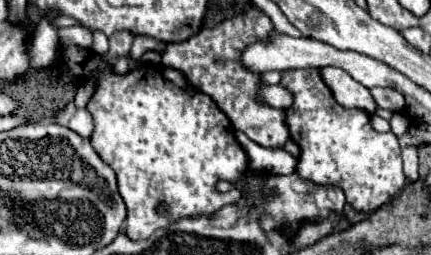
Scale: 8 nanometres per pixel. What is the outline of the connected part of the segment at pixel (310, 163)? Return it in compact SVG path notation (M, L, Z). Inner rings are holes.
M319 69L283 71L281 85L295 95L293 105L287 109L285 121L289 125L291 139L301 149L295 169L301 179L313 181L321 187L341 187L347 203L361 213L379 209L401 191L405 185L405 175L399 155L399 141L391 131L379 133L371 127L371 119L365 111L341 107L323 83Z

